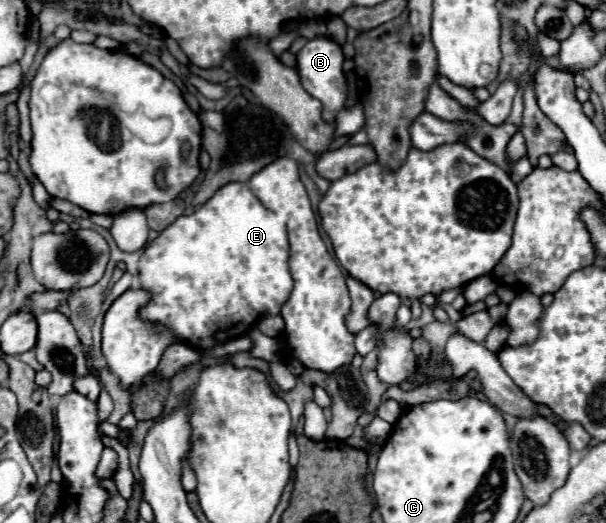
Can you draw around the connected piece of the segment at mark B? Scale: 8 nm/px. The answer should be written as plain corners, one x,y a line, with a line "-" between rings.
314,37
298,51
296,59
298,59
296,69
300,75
302,87
312,97
322,101
322,119
326,123
336,123
336,115
338,115
338,111
344,109
344,103
348,97
348,85
346,85
346,77
344,77
344,69
342,69
342,63
344,63
342,47
330,37

